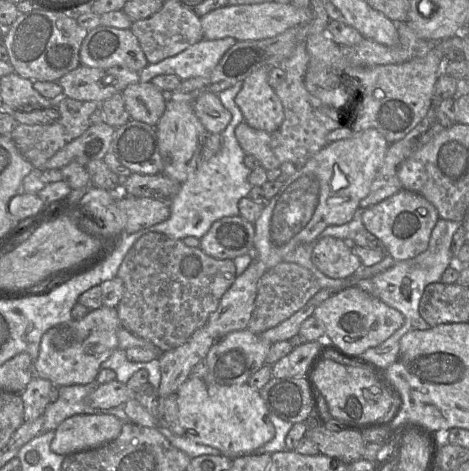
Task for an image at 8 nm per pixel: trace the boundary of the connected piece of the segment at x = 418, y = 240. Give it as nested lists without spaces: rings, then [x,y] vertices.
[[[405,189],[366,208],[362,215],[364,228],[382,242],[385,252],[396,261],[411,259],[424,252],[439,218],[437,209],[426,198]]]

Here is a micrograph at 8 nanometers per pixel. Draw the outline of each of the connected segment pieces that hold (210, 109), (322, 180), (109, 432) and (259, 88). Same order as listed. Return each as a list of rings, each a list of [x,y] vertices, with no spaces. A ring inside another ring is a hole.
[[[213,92],[200,94],[193,103],[193,109],[208,133],[221,134],[231,121],[231,113]]]
[[[366,129],[350,138],[329,142],[304,165],[298,167],[295,173],[282,182],[277,194],[263,206],[260,216],[254,222],[254,258],[260,260],[266,269],[272,268],[299,245],[315,240],[326,227],[349,222],[358,209],[360,201],[369,194],[389,144],[376,129]]]
[[[77,414],[65,419],[55,429],[51,450],[56,454],[72,453],[100,447],[116,439],[123,422],[110,414]]]
[[[261,67],[242,82],[242,88],[235,97],[244,121],[252,128],[272,132],[284,120],[281,100],[268,83],[271,67]]]

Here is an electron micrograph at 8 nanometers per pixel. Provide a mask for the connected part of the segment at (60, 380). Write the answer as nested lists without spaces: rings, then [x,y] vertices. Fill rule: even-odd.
[[[102,306],[90,310],[87,315],[80,319],[72,319],[69,322],[59,324],[46,331],[40,341],[39,355],[33,361],[33,377],[49,380],[53,386],[61,387],[75,384],[88,384],[96,380],[100,366],[109,356],[118,349],[117,331],[121,322],[116,308]]]

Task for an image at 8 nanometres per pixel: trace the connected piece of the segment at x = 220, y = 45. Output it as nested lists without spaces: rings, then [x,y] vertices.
[[[232,37],[202,39],[175,56],[148,64],[139,72],[140,81],[150,82],[154,77],[164,74],[176,75],[182,81],[209,74],[236,42]]]

